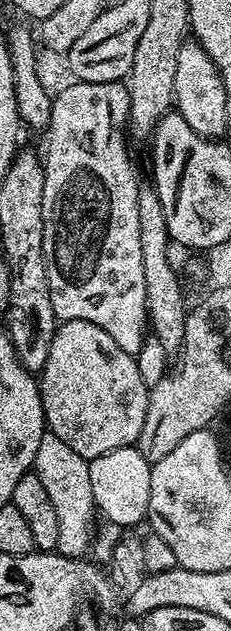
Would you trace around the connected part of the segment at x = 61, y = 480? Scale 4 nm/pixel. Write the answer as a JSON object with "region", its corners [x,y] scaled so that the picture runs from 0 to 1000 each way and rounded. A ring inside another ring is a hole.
{"region":[[[212,683],[190,685],[177,704],[160,708],[143,748],[177,759],[177,767],[212,784],[212,797],[229,797],[229,810],[247,810],[247,873],[286,883],[372,884],[377,868],[394,864],[394,829],[420,816],[420,808],[403,791],[403,772],[385,765],[377,732],[381,726],[333,721],[333,715],[299,708],[299,702],[247,696],[247,689]]]}

